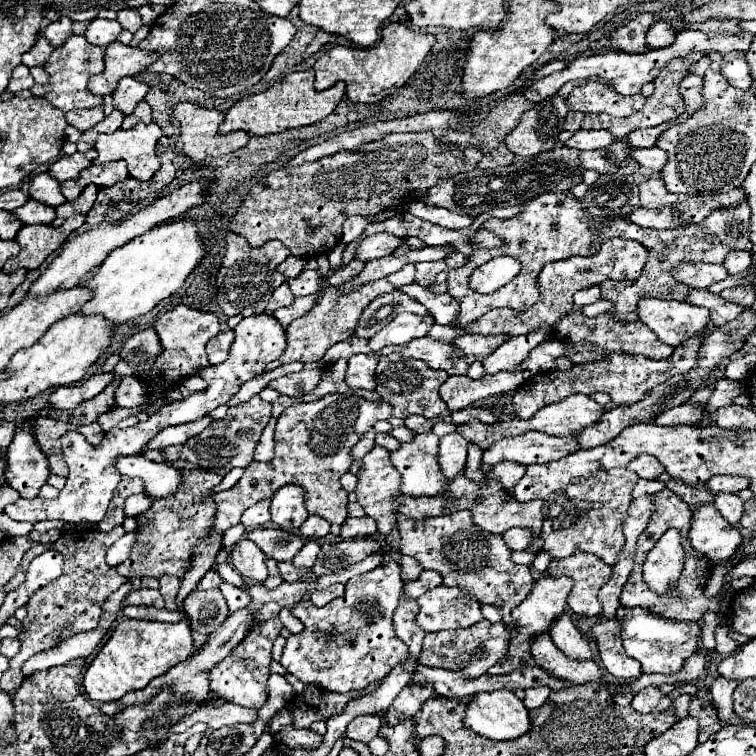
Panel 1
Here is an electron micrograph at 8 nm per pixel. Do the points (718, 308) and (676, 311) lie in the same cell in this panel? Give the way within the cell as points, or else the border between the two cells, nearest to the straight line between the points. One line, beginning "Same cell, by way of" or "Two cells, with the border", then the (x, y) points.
Two cells, with the border (686, 301), (689, 302), (689, 304), (694, 304), (695, 306), (707, 308), (708, 313), (711, 315), (712, 326)

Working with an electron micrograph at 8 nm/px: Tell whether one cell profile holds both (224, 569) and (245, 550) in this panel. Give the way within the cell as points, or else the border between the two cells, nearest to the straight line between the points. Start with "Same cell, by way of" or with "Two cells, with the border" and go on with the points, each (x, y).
Two cells, with the border (229, 562), (249, 584)

